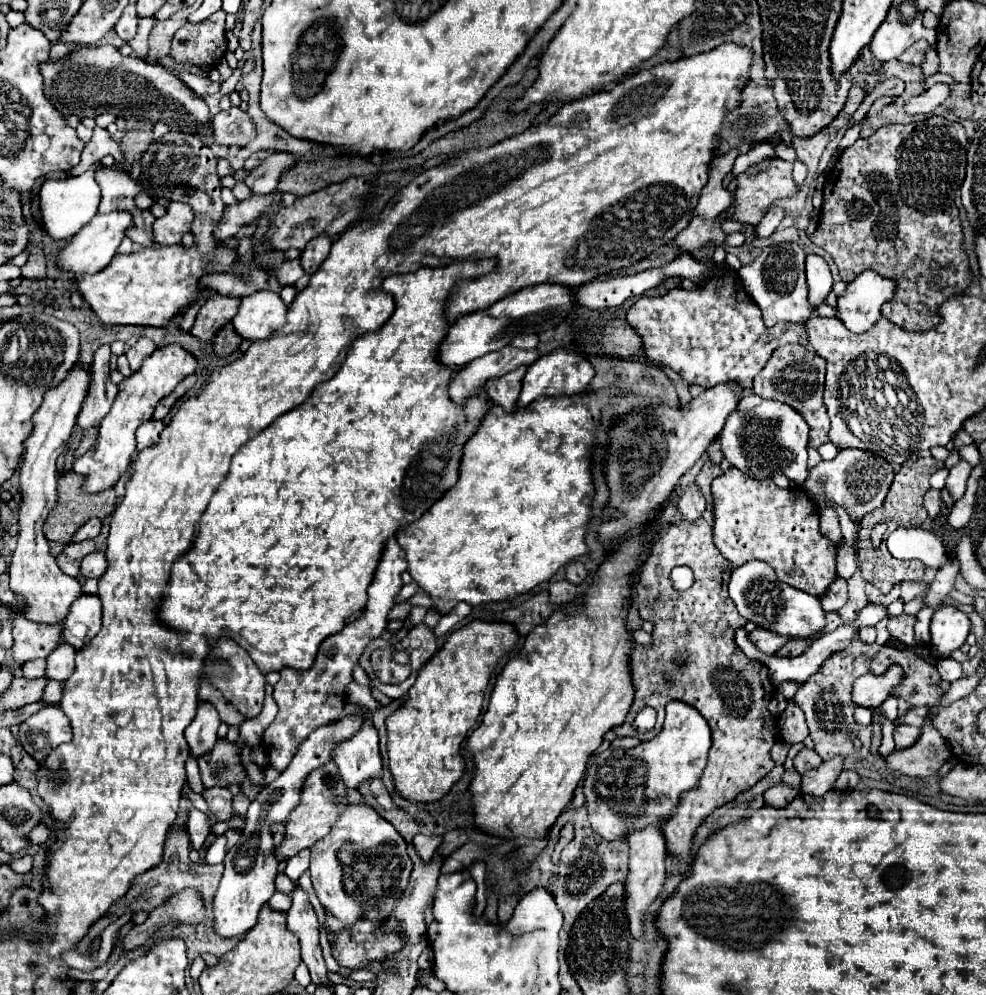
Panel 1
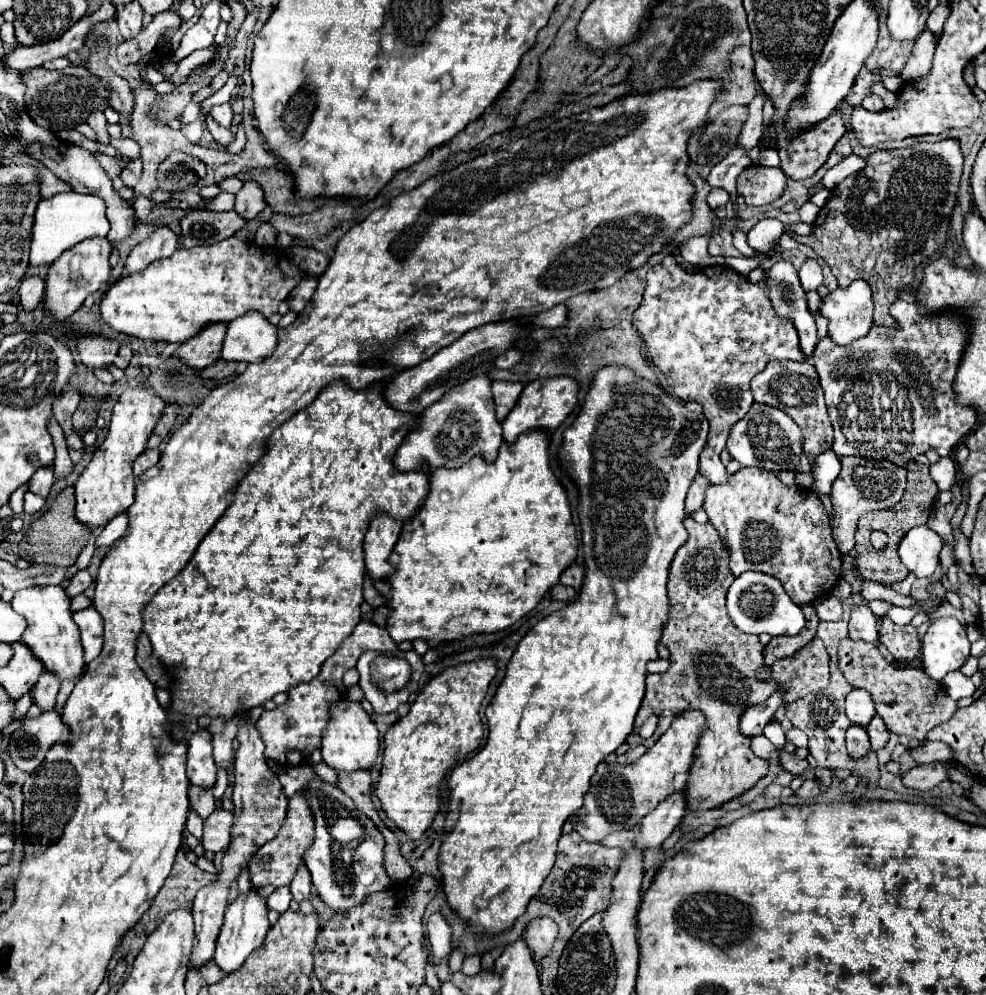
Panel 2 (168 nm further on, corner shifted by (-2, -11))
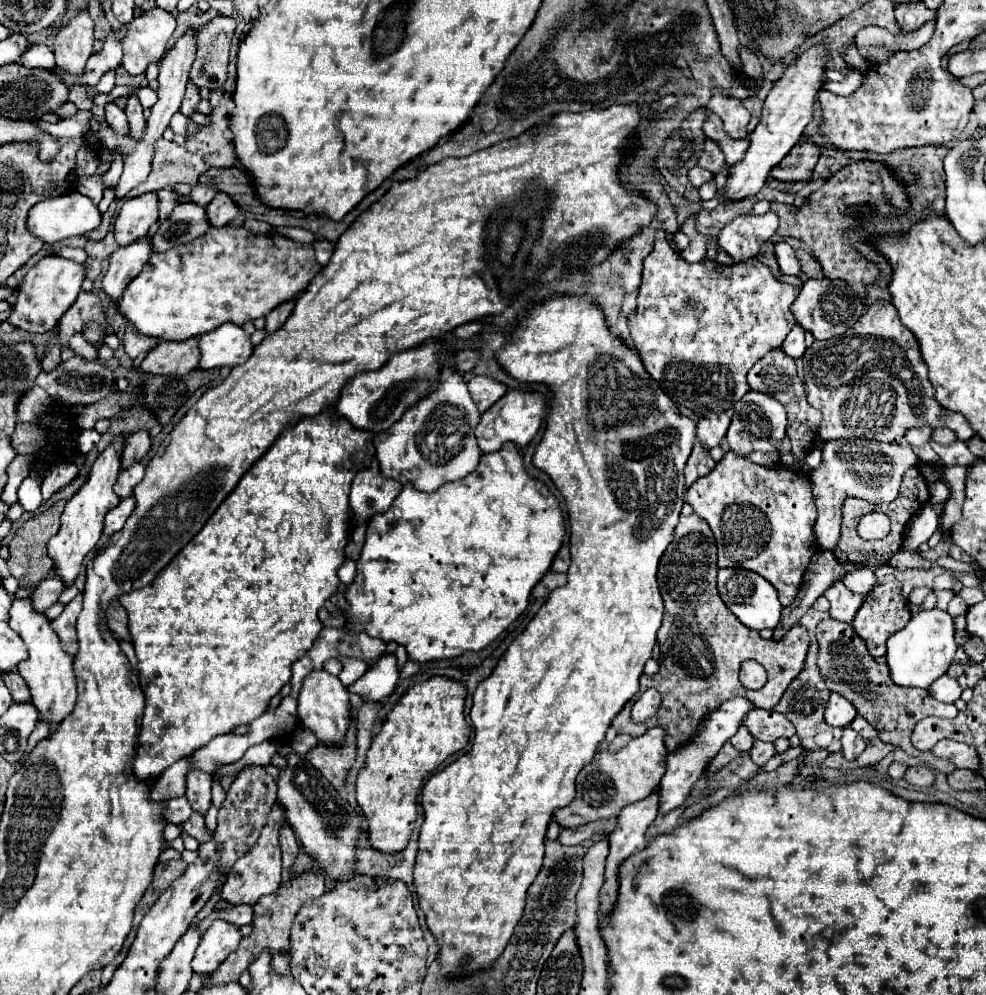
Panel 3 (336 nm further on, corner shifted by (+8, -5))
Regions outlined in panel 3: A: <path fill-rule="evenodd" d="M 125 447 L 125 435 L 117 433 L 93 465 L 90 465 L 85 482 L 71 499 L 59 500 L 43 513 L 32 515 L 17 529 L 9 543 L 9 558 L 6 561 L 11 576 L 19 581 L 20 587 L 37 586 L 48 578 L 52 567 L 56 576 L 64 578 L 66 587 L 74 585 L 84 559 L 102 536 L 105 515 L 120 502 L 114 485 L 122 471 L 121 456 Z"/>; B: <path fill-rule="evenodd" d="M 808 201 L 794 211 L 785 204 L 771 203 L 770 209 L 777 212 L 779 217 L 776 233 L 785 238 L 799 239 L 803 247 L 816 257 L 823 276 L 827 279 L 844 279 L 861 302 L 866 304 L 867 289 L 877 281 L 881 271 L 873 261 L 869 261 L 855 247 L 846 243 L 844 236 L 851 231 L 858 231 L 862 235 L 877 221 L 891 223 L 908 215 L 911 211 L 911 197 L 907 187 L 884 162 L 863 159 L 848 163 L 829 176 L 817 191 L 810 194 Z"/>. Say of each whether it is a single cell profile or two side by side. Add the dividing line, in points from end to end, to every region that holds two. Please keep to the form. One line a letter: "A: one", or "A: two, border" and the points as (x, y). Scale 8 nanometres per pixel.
A: two, border (66, 500), (59, 515), (58, 531), (46, 544), (46, 551), (52, 558), (54, 566)
B: one

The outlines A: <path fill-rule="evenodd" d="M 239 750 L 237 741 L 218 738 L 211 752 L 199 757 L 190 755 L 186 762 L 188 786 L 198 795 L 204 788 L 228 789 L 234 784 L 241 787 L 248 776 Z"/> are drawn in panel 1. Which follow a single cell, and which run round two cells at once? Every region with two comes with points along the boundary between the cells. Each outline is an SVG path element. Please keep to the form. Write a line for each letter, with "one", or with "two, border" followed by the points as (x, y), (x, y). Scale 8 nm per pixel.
A: two, border (198, 757), (199, 777), (204, 787)

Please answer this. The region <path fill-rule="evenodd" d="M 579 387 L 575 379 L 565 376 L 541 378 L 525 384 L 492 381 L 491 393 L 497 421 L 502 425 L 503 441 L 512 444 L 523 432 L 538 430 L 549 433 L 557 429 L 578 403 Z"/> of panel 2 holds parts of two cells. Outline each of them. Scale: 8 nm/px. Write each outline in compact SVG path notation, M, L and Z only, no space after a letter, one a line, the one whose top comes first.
M565 376L541 378L536 379L536 381L526 382L518 403L515 403L507 418L500 422L503 441L512 444L523 432L538 430L549 433L557 429L578 403L579 387L575 379Z
M492 381L491 393L495 404L497 421L503 422L511 409L518 403L519 396L522 394L524 384L521 382L512 383L511 381Z

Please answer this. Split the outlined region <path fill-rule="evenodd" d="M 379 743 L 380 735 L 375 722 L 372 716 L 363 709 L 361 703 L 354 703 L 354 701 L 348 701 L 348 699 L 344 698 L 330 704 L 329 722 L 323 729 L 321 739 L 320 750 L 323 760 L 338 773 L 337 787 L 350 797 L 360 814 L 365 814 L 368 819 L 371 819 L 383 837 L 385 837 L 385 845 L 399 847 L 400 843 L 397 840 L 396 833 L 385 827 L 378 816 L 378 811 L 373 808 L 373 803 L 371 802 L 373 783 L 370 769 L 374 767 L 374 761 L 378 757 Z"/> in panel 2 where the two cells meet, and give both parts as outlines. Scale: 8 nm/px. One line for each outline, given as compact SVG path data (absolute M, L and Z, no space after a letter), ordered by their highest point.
M344 698L330 704L330 718L323 729L321 754L323 760L338 774L354 774L358 770L370 770L380 749L380 735L377 727L361 703L354 703Z
M358 770L354 774L338 774L337 787L350 797L360 814L365 814L368 819L373 821L373 824L385 837L385 845L399 847L400 843L397 840L396 833L385 827L383 821L378 816L378 811L373 808L373 803L371 802L373 783L371 778L370 770Z

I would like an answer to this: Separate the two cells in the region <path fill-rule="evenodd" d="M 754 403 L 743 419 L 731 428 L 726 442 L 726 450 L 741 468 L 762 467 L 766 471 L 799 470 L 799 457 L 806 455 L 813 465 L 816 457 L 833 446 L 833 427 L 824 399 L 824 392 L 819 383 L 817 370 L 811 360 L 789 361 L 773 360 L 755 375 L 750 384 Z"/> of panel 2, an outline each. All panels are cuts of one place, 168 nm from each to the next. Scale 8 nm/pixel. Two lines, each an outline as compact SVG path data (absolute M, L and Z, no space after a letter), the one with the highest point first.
M773 360L766 365L761 373L753 377L750 388L754 402L777 407L797 423L803 437L803 454L812 465L816 462L816 457L831 449L833 446L833 427L817 370L813 367L811 360Z
M754 402L743 419L731 428L726 442L726 450L741 468L762 467L766 471L799 470L799 457L802 451L802 432L800 427L777 407Z

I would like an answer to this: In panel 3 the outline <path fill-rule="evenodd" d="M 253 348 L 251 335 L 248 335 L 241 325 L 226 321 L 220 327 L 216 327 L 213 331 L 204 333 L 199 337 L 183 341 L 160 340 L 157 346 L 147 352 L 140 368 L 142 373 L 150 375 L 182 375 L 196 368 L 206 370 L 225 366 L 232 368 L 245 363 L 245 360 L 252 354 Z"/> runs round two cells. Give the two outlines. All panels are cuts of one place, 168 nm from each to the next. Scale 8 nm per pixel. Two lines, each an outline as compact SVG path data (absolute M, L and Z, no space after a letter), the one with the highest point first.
M226 321L213 331L199 336L201 360L198 368L211 370L225 366L235 367L245 363L253 348L251 335L241 325Z
M199 337L183 341L163 341L147 352L140 368L150 375L182 375L198 368L201 360Z

